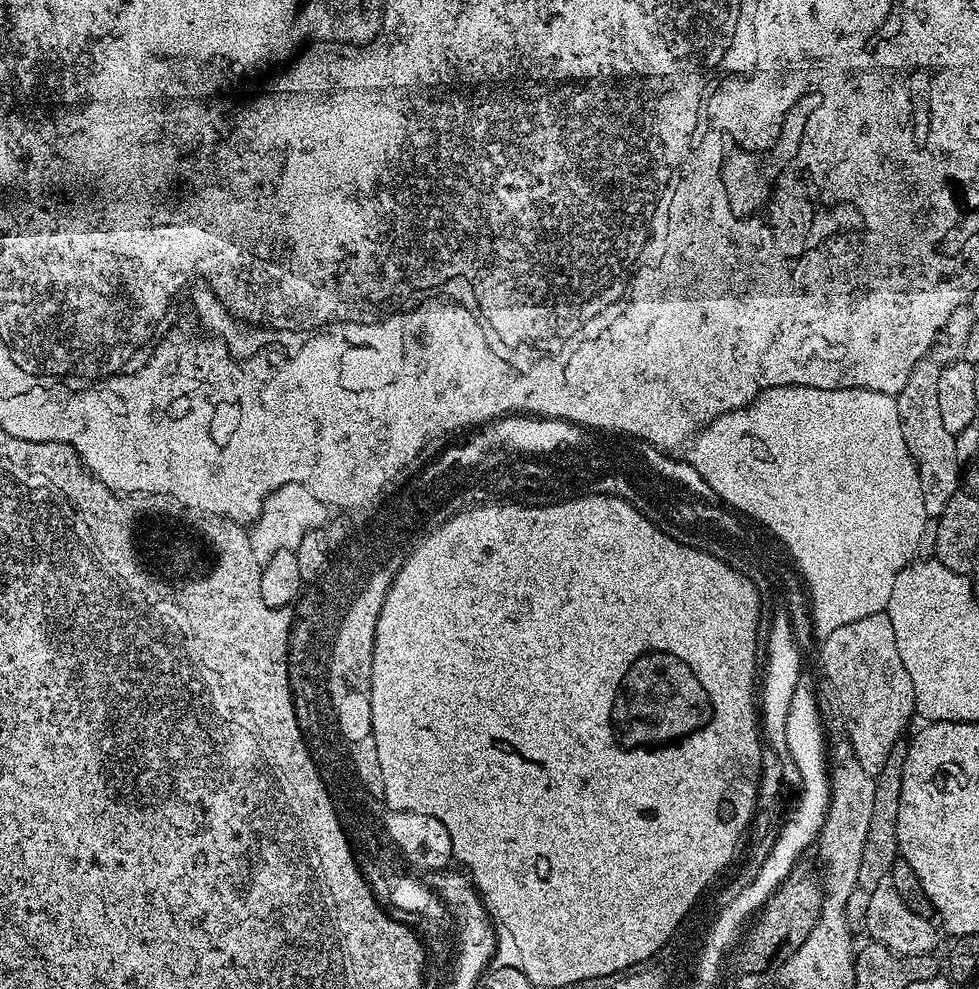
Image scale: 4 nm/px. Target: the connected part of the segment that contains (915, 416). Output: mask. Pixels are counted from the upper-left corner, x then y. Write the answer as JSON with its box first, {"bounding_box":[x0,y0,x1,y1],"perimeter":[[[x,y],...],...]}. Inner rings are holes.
{"bounding_box":[895,358,962,518],"perimeter":[[[925,358],[918,361],[910,370],[910,376],[906,378],[906,384],[902,386],[902,390],[895,395],[898,418],[902,422],[902,438],[906,438],[906,446],[916,463],[918,482],[922,482],[922,502],[926,502],[926,514],[929,518],[940,517],[942,510],[946,508],[946,502],[962,488],[960,463],[956,453],[956,436],[950,430],[946,430],[946,426],[942,422],[942,414],[938,411],[938,374],[940,369],[941,365],[937,364],[935,359]]]}

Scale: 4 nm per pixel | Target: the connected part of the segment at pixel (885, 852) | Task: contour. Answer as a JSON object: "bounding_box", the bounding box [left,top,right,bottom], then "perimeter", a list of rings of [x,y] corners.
{"bounding_box":[846,742,908,930],"perimeter":[[[901,742],[890,750],[890,758],[880,768],[880,773],[874,777],[874,814],[870,817],[870,828],[866,834],[862,858],[858,866],[858,878],[850,898],[846,902],[846,922],[853,930],[864,928],[866,906],[870,906],[870,894],[874,894],[874,886],[882,882],[882,878],[889,876],[892,864],[898,857],[896,846],[896,823],[898,822],[898,802],[900,801],[900,775],[904,765],[904,755],[908,749],[907,743]]]}

